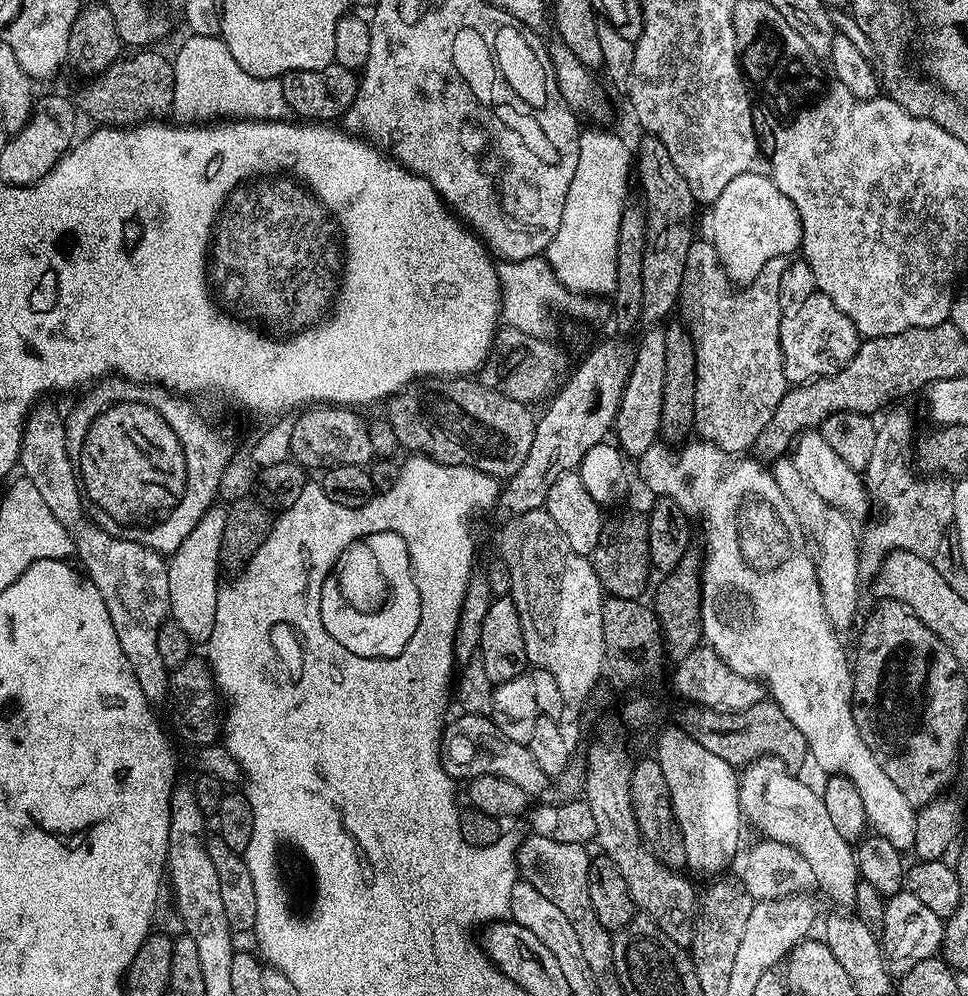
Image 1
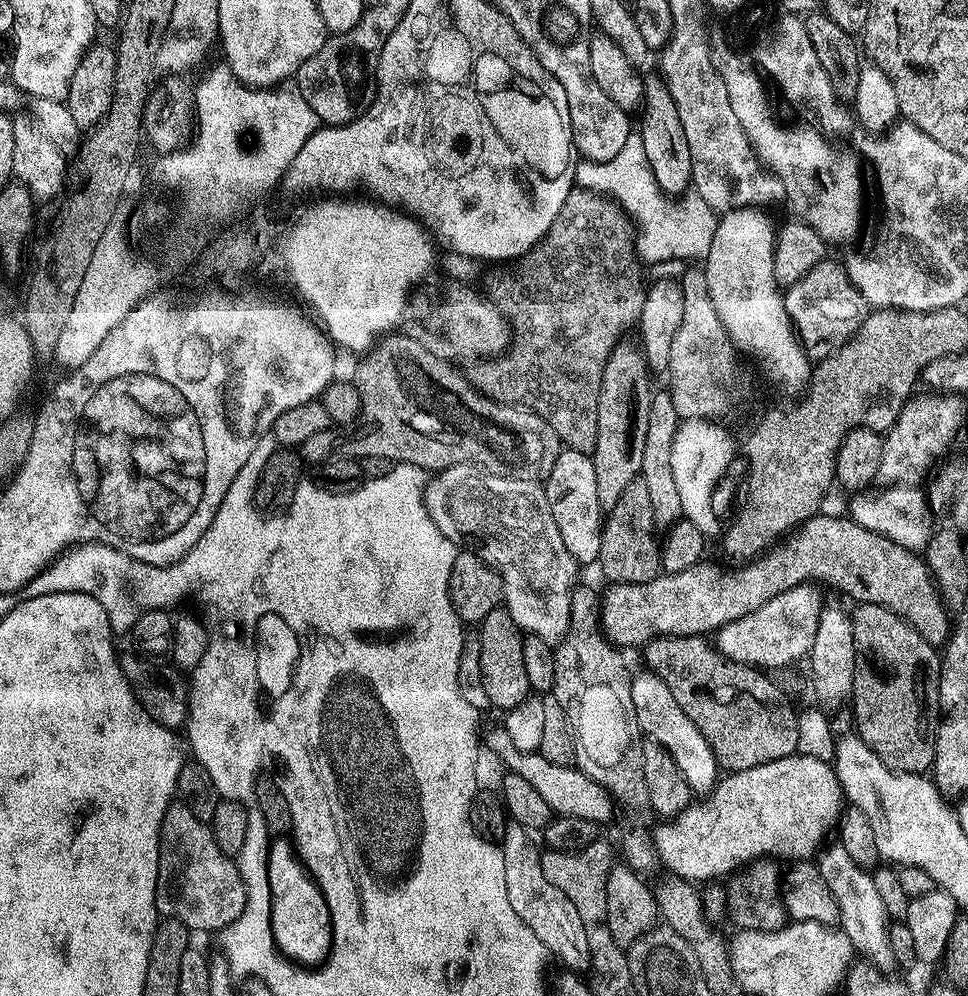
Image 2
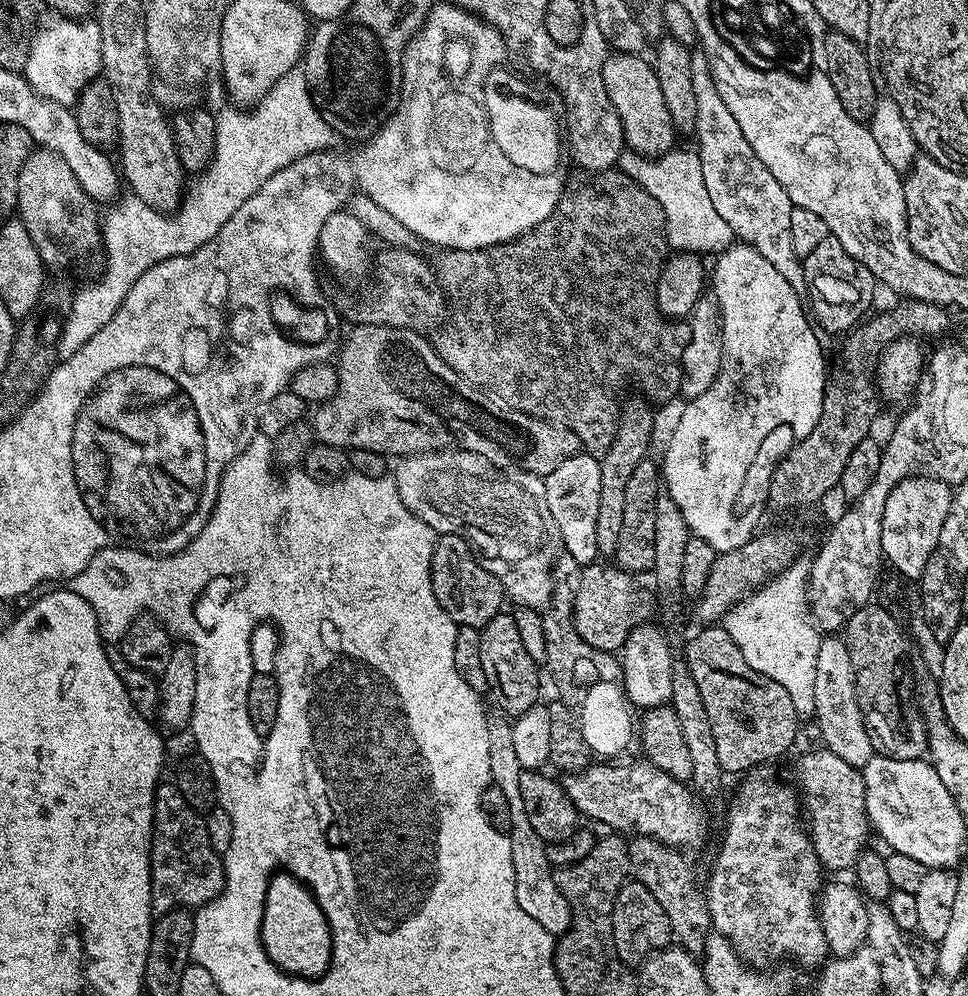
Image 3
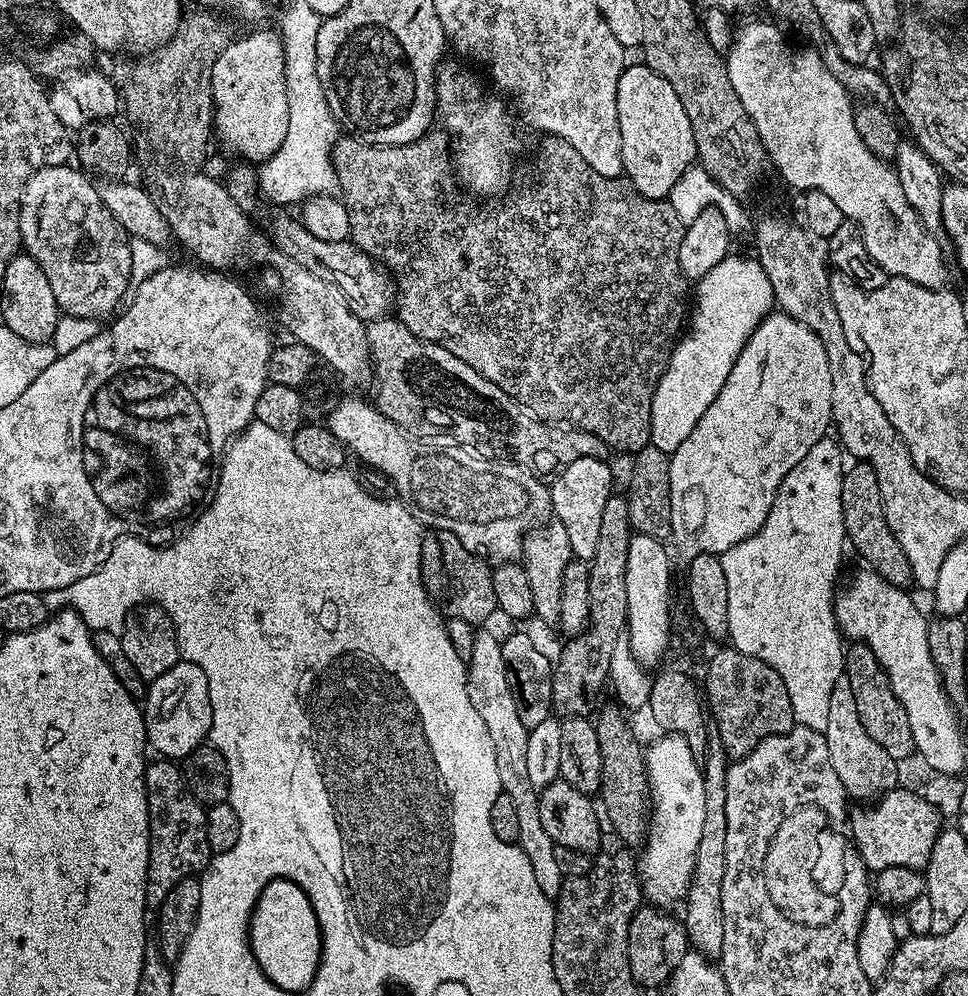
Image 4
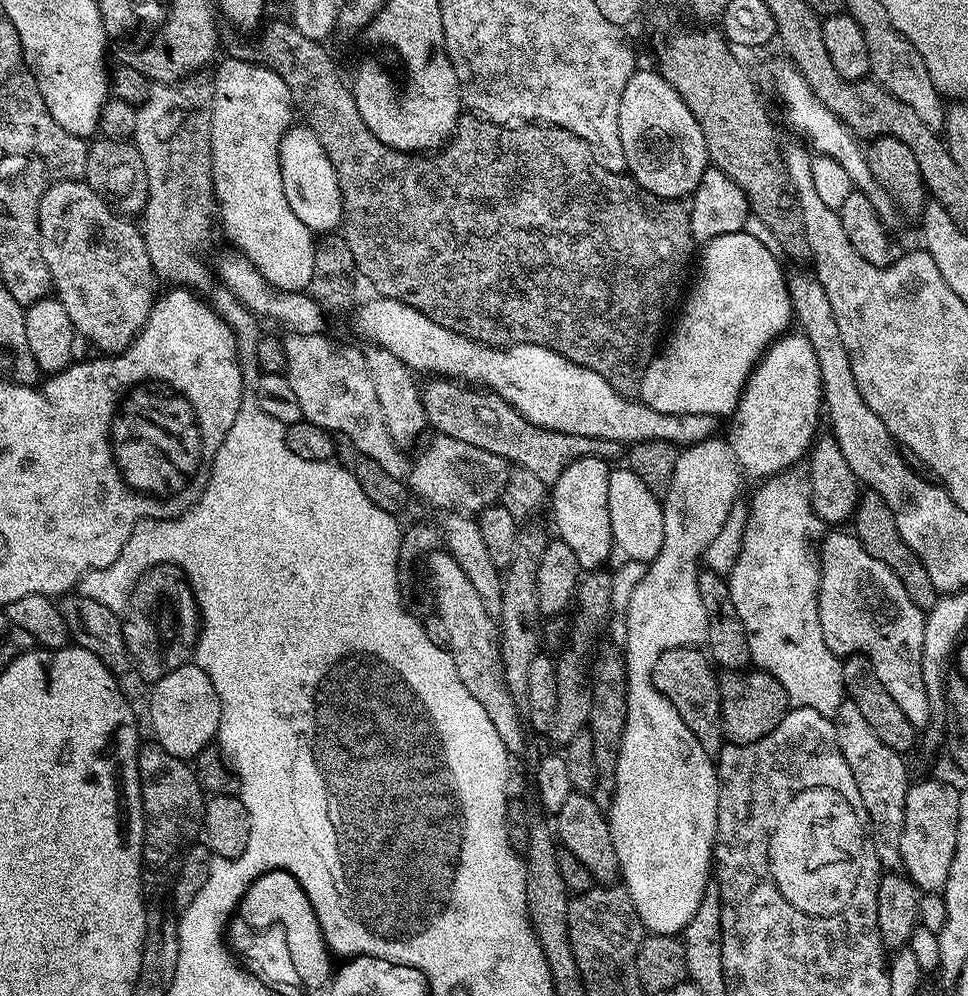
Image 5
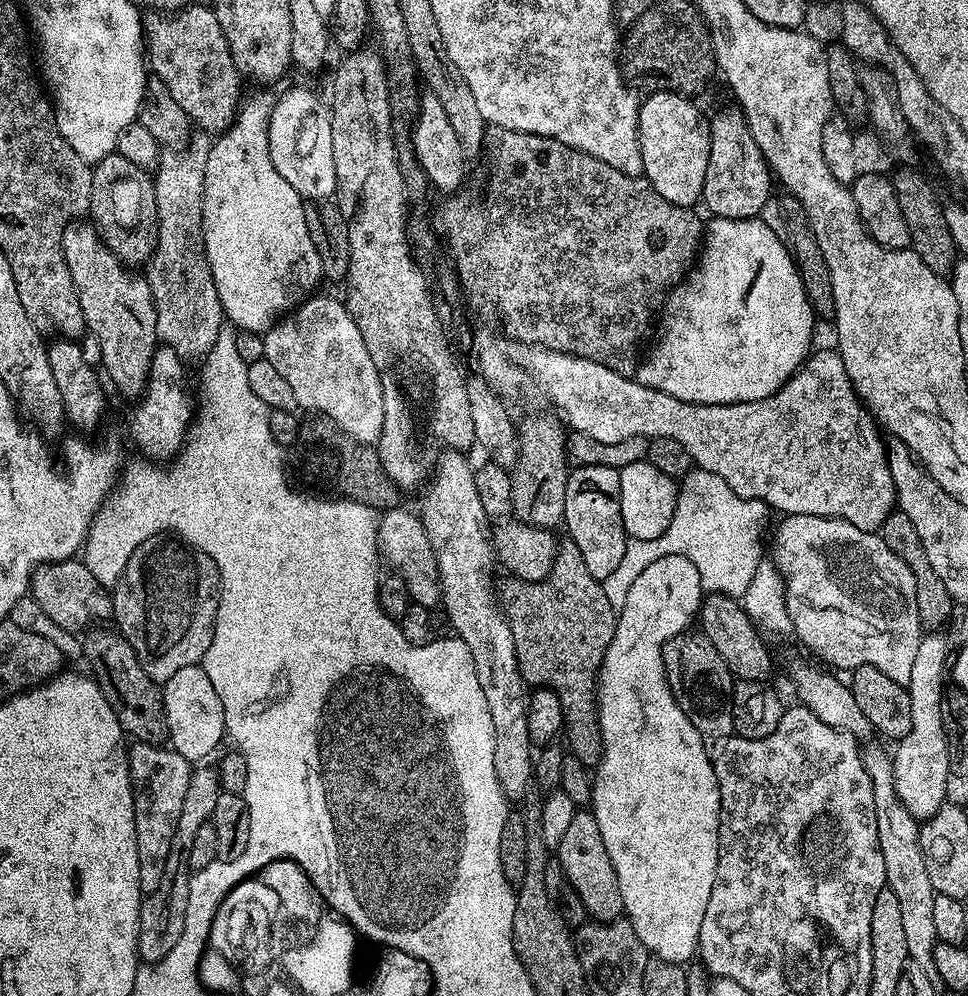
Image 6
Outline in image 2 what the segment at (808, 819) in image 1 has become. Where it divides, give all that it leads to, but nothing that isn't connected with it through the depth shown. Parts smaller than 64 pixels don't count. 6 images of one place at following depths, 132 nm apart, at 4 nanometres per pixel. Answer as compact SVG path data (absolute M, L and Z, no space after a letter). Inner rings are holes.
M832 842L824 853L819 853L818 867L826 886L830 886L830 894L836 903L838 926L844 931L846 938L850 938L853 949L869 964L876 964L883 969L895 965L894 950L888 941L890 918L874 887L872 872L858 866L858 862L854 862L854 858L850 858L850 854L846 854L846 850L842 850L838 842Z

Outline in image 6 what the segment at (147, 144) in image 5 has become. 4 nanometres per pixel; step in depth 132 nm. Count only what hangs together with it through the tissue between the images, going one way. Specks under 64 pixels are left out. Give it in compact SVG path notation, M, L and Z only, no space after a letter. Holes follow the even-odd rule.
M193 135L183 150L165 151L154 169L156 249L146 265L146 279L152 291L159 343L172 348L188 362L207 356L226 324L202 234L204 175L209 147L207 135Z

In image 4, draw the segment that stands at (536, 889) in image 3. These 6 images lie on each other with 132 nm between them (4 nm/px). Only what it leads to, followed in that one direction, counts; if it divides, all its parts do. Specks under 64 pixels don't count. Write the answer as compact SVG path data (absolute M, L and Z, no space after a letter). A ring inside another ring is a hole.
M477 631L474 638L474 650L470 650L470 658L466 661L468 670L468 693L474 710L482 717L486 731L490 733L490 742L494 745L494 762L498 762L498 782L503 795L514 802L514 810L518 814L518 843L520 849L530 858L530 867L534 870L534 879L538 881L538 890L549 898L554 898L564 885L566 872L560 869L558 849L552 843L550 834L546 834L546 826L542 826L542 818L538 818L538 798L540 793L530 782L526 771L526 738L528 729L522 726L518 718L518 710L514 707L514 694L508 681L508 667L502 658L501 641L496 640L492 632Z

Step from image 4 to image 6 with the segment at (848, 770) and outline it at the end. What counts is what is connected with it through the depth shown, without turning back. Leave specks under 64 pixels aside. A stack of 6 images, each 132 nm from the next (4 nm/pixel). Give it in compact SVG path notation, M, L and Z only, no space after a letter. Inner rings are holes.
M863 745L860 758L870 774L870 782L874 786L874 810L878 822L878 846L882 850L882 862L886 866L886 887L894 890L902 910L902 922L906 934L906 950L909 961L925 972L935 973L932 951L937 939L934 934L934 917L932 907L937 896L930 886L930 874L926 874L926 862L922 858L920 845L920 824L912 816L906 806L902 806L902 798L898 798L898 790L894 790L894 766L892 756L883 748L885 745Z

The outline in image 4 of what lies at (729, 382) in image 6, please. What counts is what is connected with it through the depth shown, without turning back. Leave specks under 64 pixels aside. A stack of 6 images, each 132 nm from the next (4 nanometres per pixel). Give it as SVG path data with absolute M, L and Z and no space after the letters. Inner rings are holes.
M729 254L722 262L714 265L704 277L695 281L696 309L693 312L691 309L690 323L683 335L677 339L676 347L672 349L672 357L668 359L666 370L654 390L650 406L650 444L658 450L671 454L678 450L678 446L682 446L682 442L686 442L686 438L690 438L690 430L698 426L698 418L706 414L710 402L718 398L718 390L722 390L726 378L730 378L730 370L738 354L742 354L742 346L746 346L750 334L764 317L773 311L770 278L766 278L766 270L762 270L760 261L751 255L748 256Z

